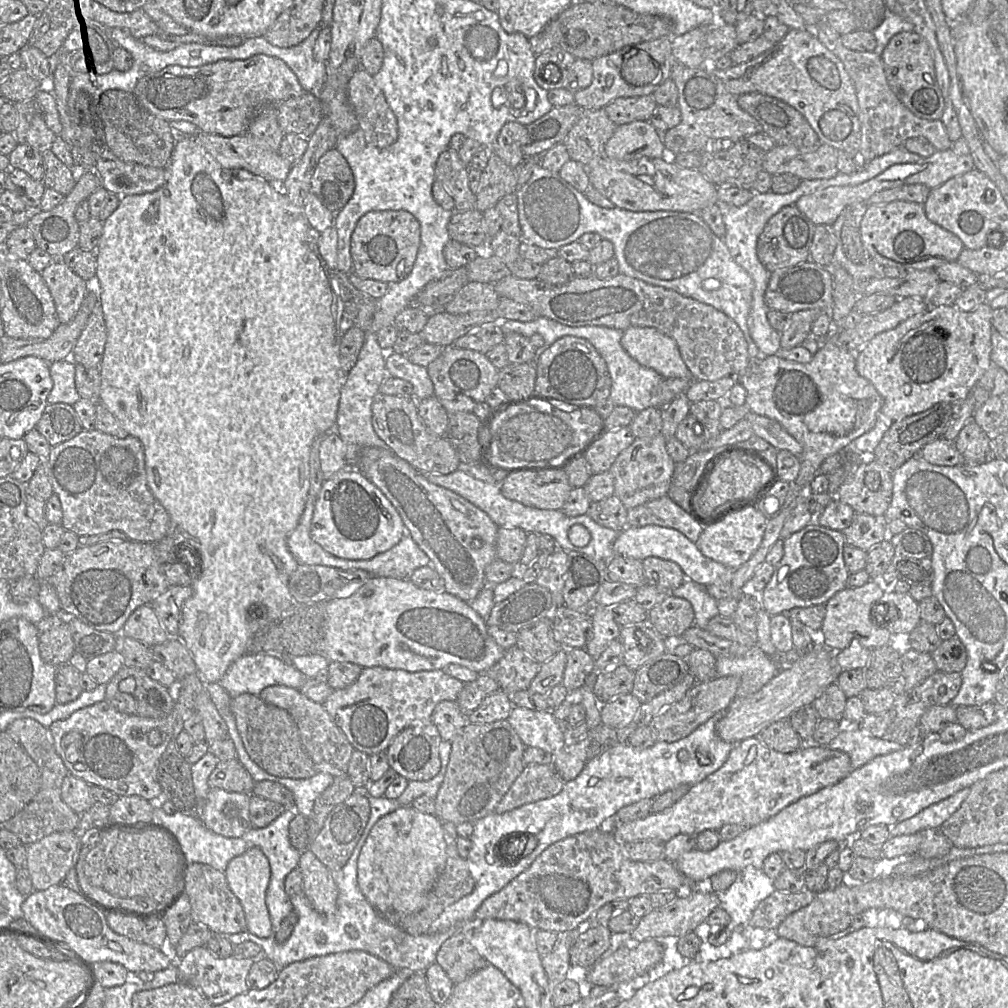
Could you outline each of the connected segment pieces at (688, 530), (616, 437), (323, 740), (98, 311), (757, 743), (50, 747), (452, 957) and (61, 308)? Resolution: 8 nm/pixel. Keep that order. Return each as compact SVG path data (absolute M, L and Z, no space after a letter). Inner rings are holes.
M668 495L628 510L627 527L643 527L646 525L673 528L684 534L693 543L698 540L704 528Z
M629 427L604 431L581 454L588 462L593 475L603 473L610 469L617 456L635 439Z
M283 685L268 686L259 696L265 702L284 709L294 719L303 747L317 772L330 774L333 777L347 774L348 764L355 748L322 704L310 700L298 689Z
M98 305L90 314L70 358L76 364L87 368L96 368L101 363L106 341L105 319L102 309Z
M758 736L733 744L734 747L723 766L700 783L693 785L679 801L660 812L617 825L613 835L622 843L642 840L660 840L665 843L679 834L697 836L705 830L718 831L727 824L740 824L750 828L775 816L801 797L836 784L853 770L848 754L828 746L805 744L792 753L781 753L765 745Z
M23 717L14 720L7 728L38 765L42 783L33 799L15 816L1 823L2 827L19 837L22 845L28 846L41 838L60 831L74 831L80 815L73 811L61 797L64 778L69 774L62 758L57 753L49 729L33 718Z
M462 930L445 940L440 946L436 963L454 984L460 983L489 963L471 944L475 930Z
M54 259L41 276L53 298L60 323L67 323L78 312L90 288L61 259Z

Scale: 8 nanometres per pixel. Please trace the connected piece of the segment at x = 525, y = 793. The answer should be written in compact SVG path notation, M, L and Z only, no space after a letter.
M527 764L496 806L494 813L505 813L561 792L565 784L553 764Z

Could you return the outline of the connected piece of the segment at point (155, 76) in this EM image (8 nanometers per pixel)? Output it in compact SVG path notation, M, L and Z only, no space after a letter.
M258 54L245 60L219 60L193 68L168 66L139 79L132 93L145 110L167 122L188 121L203 133L232 137L244 134L261 108L278 105L303 91L283 60Z

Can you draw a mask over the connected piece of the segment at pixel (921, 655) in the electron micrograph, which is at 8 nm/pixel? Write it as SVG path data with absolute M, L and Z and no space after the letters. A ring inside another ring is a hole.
M914 649L902 654L902 667L906 692L938 671L931 653L918 652Z

